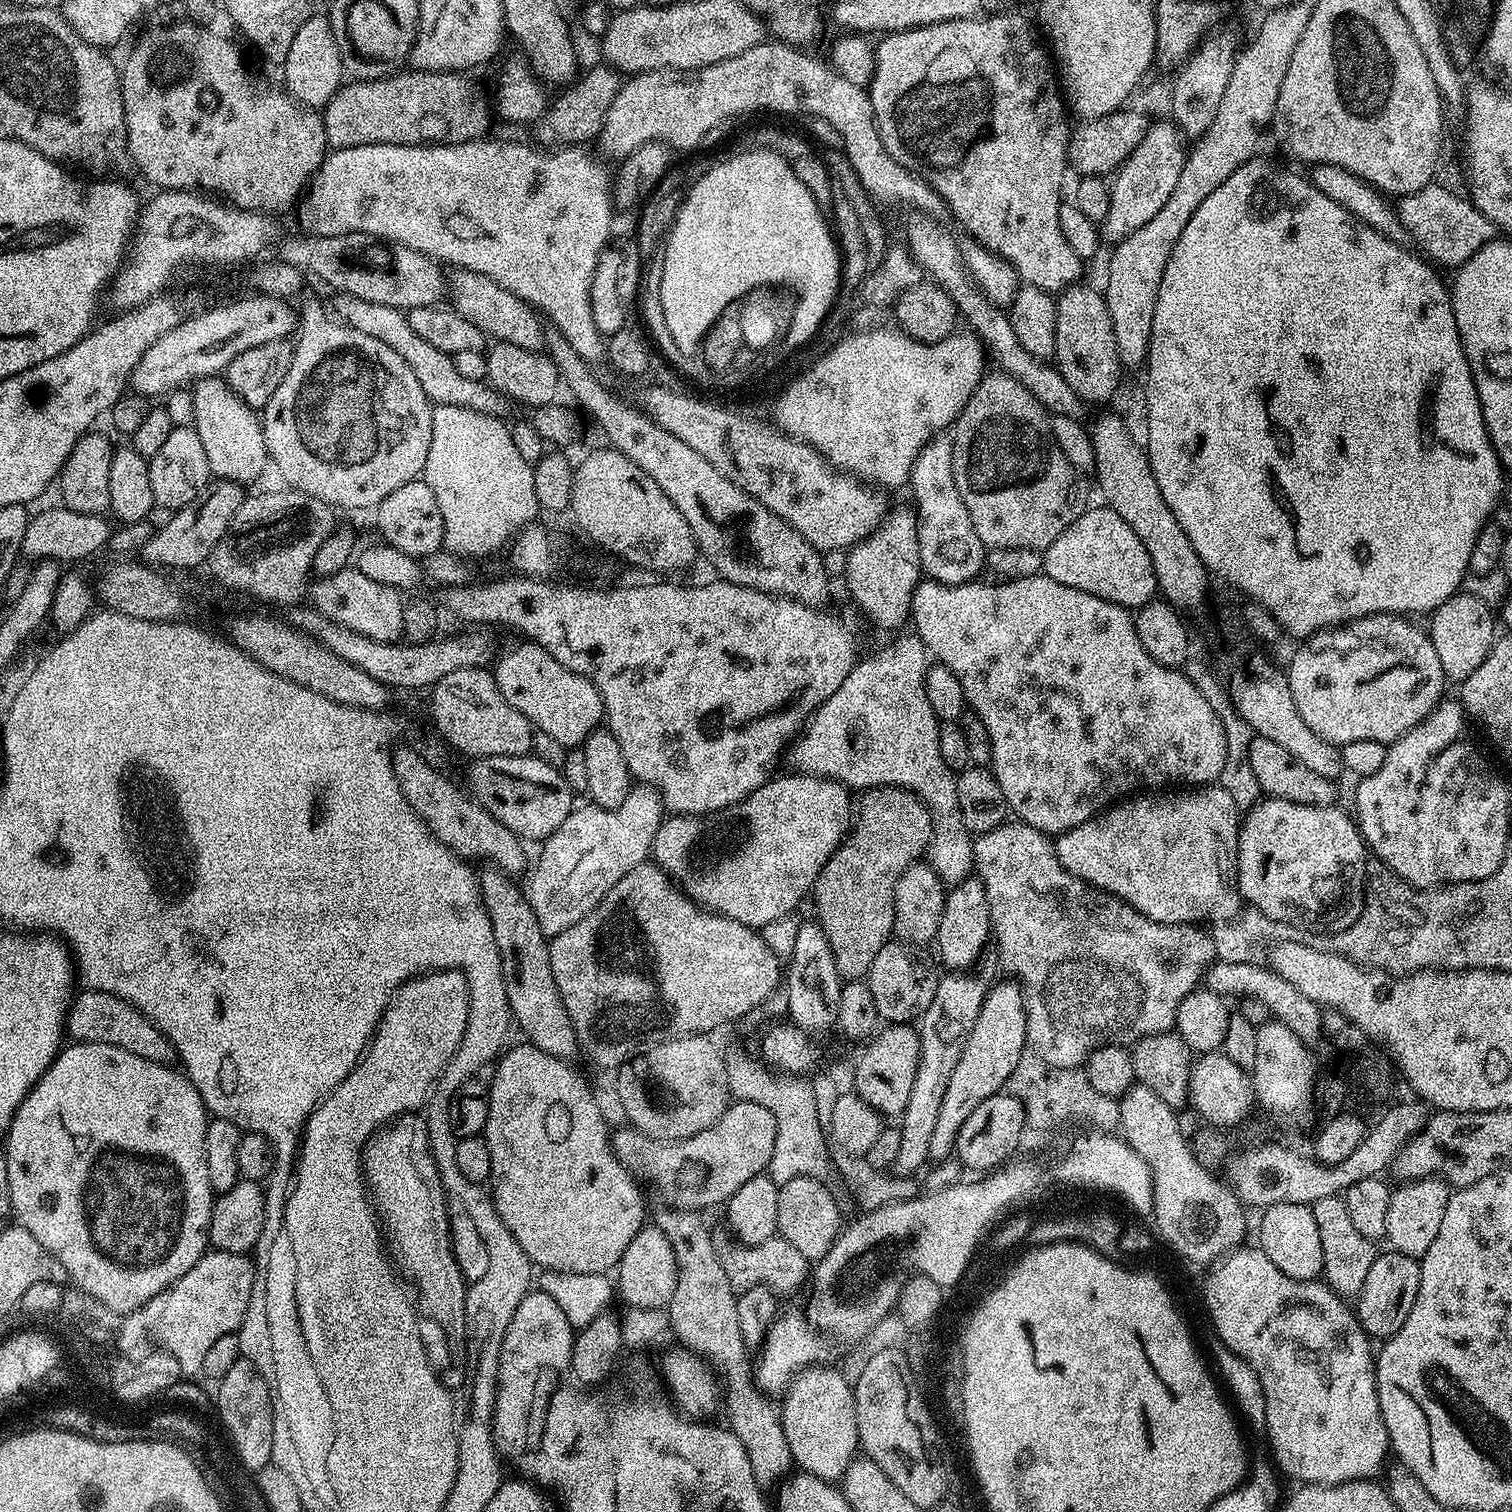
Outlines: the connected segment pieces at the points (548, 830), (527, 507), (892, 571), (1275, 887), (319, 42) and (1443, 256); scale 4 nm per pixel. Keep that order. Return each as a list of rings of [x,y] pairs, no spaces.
[[[481,756],[473,759],[468,768],[468,784],[471,795],[476,803],[482,805],[502,826],[506,826],[513,834],[525,842],[537,840],[543,842],[566,822],[574,807],[574,793],[572,787],[566,782],[563,771],[552,768],[546,762],[537,760],[535,756]]]
[[[438,404],[433,407],[430,454],[426,454],[422,479],[428,483],[430,490],[434,490],[434,498],[438,498],[438,510],[442,510],[444,548],[455,552],[457,556],[473,558],[472,556],[494,555],[520,529],[533,523],[537,519],[536,512],[541,511],[538,498],[534,494],[532,464],[518,454],[513,443],[512,429],[504,423],[499,416],[466,410],[466,406]]]
[[[893,507],[879,528],[853,545],[847,556],[846,584],[861,610],[882,628],[896,628],[905,623],[911,615],[913,592],[923,571],[915,509]]]
[[[1261,799],[1253,808],[1247,809],[1240,825],[1238,838],[1238,854],[1236,855],[1236,882],[1240,886],[1240,895],[1251,907],[1256,908],[1266,918],[1276,921],[1281,926],[1293,924],[1296,928],[1317,928],[1320,932],[1335,934],[1346,930],[1360,915],[1366,903],[1366,873],[1368,871],[1369,853],[1366,851],[1364,839],[1360,837],[1360,830],[1356,821],[1340,809],[1340,806],[1327,808],[1326,806],[1306,806],[1295,804],[1289,800]]]
[[[314,14],[306,22],[302,22],[302,27],[290,46],[290,54],[286,54],[282,72],[285,84],[283,87],[288,95],[306,108],[323,109],[330,102],[330,98],[334,98],[346,73],[340,57],[340,42],[327,15]]]
[[[1433,182],[1414,194],[1399,197],[1395,205],[1405,233],[1416,239],[1415,247],[1422,248],[1435,265],[1445,264],[1449,270],[1459,268],[1483,244],[1489,244],[1498,236],[1498,229],[1490,222],[1490,218],[1478,211],[1471,199],[1461,196],[1455,196],[1450,189],[1443,188],[1439,182]]]

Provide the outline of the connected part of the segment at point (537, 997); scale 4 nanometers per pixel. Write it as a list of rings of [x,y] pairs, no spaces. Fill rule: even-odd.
[[[484,866],[484,869],[479,869],[478,879],[480,881],[480,897],[484,900],[485,906],[488,908],[488,917],[492,923],[492,929],[494,930],[494,938],[496,939],[496,945],[498,946],[498,954],[500,955],[500,961],[502,962],[502,974],[504,975],[504,985],[506,986],[506,998],[508,999],[508,1005],[512,1011],[512,1018],[515,1027],[520,1027],[524,1031],[523,1039],[529,1044],[533,1044],[538,1050],[542,1050],[546,1054],[550,1054],[554,1058],[559,1060],[571,1061],[572,1055],[577,1055],[578,1045],[576,1043],[576,1031],[574,1030],[572,1023],[570,1022],[570,1016],[566,1014],[566,1006],[562,1006],[562,994],[558,994],[558,986],[554,982],[554,974],[550,970],[550,950],[548,945],[550,943],[549,937],[544,935],[542,926],[538,926],[538,918],[534,918],[534,910],[530,906],[528,897],[525,889],[520,888],[515,884],[513,877],[509,873],[495,867],[495,866]]]

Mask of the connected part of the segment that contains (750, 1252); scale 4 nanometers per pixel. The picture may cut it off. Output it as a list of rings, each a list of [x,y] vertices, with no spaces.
[[[716,1226],[712,1228],[712,1241],[718,1254],[718,1262],[722,1262],[722,1270],[726,1270],[730,1290],[738,1294],[759,1284],[765,1284],[777,1297],[784,1298],[791,1292],[798,1291],[803,1284],[805,1287],[809,1283],[810,1261],[783,1238],[773,1238],[761,1244],[741,1244],[727,1227]]]

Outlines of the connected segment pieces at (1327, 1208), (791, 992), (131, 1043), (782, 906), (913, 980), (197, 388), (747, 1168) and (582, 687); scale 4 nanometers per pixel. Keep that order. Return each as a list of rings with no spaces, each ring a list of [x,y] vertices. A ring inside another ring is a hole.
[[[1343,1195],[1318,1198],[1318,1202],[1314,1202],[1310,1207],[1314,1214],[1314,1222],[1318,1222],[1318,1235],[1322,1241],[1323,1283],[1341,1298],[1359,1296],[1362,1285],[1366,1283],[1366,1273],[1376,1261],[1377,1245],[1354,1227]]]
[[[800,920],[796,926],[794,950],[787,957],[786,971],[782,976],[782,993],[788,1003],[787,1019],[809,1034],[833,1031],[838,1018],[838,998],[842,998],[842,977],[836,968],[826,930],[819,920]]]
[[[80,990],[72,997],[72,1003],[68,1005],[68,1017],[64,1019],[66,1036],[69,1041],[77,1044],[105,1044],[106,1046],[118,1046],[122,1050],[130,1050],[130,1054],[138,1054],[138,1058],[146,1058],[150,1062],[171,1065],[177,1059],[175,1048],[161,1032],[156,1029],[154,1022],[146,1018],[130,1002],[118,998],[114,994]]]
[[[777,775],[742,798],[742,802],[734,802],[734,806],[709,812],[706,816],[669,815],[654,838],[651,859],[700,907],[742,922],[747,928],[763,930],[770,922],[791,917],[800,899],[811,893],[830,854],[844,843],[854,819],[854,800],[848,797],[851,796],[849,789],[837,780],[826,776],[791,775]]]
[[[893,938],[882,946],[882,950],[878,950],[878,954],[874,954],[866,982],[881,1021],[888,1024],[919,1021],[930,1002],[934,1002],[934,990],[938,990],[942,972],[933,953],[928,951],[927,947],[919,944],[905,944],[903,940]]]
[[[219,375],[195,381],[191,393],[194,398],[194,427],[198,438],[202,438],[212,476],[248,486],[270,464],[268,448],[264,445],[264,426],[257,409],[242,402],[242,398],[230,390],[227,379]]]
[[[736,1100],[729,1103],[722,1118],[718,1118],[714,1126],[681,1140],[655,1140],[652,1136],[639,1132],[637,1128],[623,1127],[611,1133],[614,1154],[620,1159],[620,1163],[641,1181],[649,1180],[656,1187],[657,1194],[664,1199],[663,1203],[670,1208],[705,1210],[704,1208],[712,1208],[715,1204],[723,1205],[745,1182],[750,1182],[750,1178],[761,1175],[774,1154],[774,1114],[770,1114],[766,1106],[758,1106],[758,1102]]]
[[[520,642],[513,648],[497,655],[494,660],[494,675],[502,698],[518,710],[539,731],[550,734],[557,742],[562,742],[565,750],[576,750],[584,740],[601,727],[605,719],[604,703],[598,689],[582,674],[562,666],[542,646],[531,642]]]

